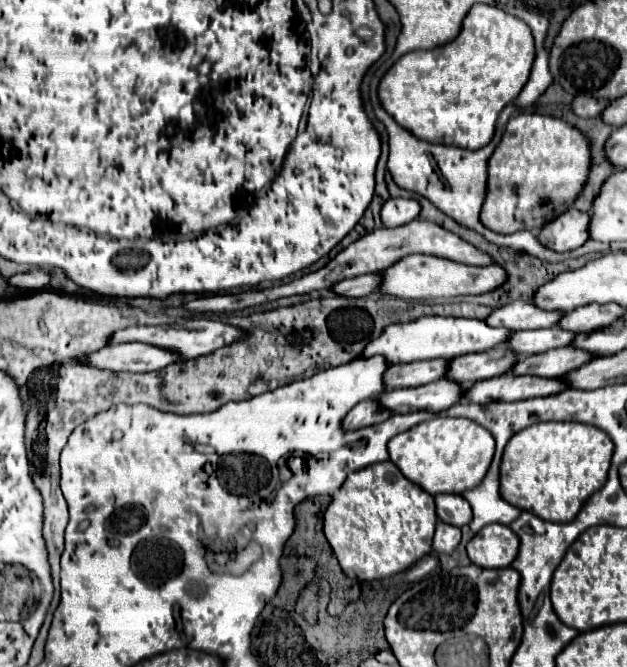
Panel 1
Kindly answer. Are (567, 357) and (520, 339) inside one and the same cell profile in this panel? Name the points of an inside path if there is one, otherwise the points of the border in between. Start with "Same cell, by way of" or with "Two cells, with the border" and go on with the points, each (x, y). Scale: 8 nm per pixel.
Two cells, with the border (519, 356), (533, 356), (534, 354), (541, 354), (547, 352), (548, 350), (553, 350), (556, 348), (571, 345)

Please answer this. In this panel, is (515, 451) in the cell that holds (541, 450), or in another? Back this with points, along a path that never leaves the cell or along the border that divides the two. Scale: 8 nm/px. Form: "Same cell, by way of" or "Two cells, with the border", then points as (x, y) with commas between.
Same cell, by way of (528, 459)

